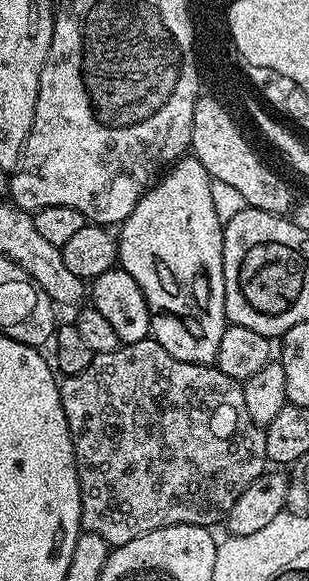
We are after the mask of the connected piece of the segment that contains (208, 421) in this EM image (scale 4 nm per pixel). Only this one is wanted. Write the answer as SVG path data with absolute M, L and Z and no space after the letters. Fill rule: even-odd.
M152 337L120 345L112 353L100 353L95 355L94 360L84 369L84 373L67 375L61 380L60 390L62 392L62 408L64 417L68 421L68 429L74 446L76 457L76 469L80 481L80 493L82 494L82 530L91 531L104 541L110 544L111 548L124 545L136 537L140 537L149 531L155 531L161 527L172 525L196 525L197 527L213 528L214 523L221 524L229 515L232 505L267 470L268 460L266 457L266 432L263 428L257 427L248 417L248 408L244 406L244 393L242 383L237 379L228 377L228 373L220 373L216 365L204 363L189 363L180 361L168 353ZM186 387L198 387L198 465L196 465L196 453L184 453L186 449L186 425L180 421L180 411L186 407Z

